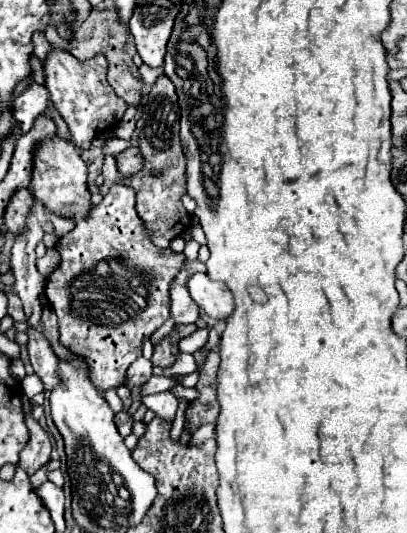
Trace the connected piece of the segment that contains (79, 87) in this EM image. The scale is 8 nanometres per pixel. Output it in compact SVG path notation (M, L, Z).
M51 46L51 52L47 54L43 70L45 70L45 88L49 90L53 104L57 106L63 120L67 122L73 142L81 150L89 148L91 140L97 134L111 130L121 120L127 104L113 92L113 88L105 78L107 74L105 56L95 56L91 60L81 61L71 52Z

